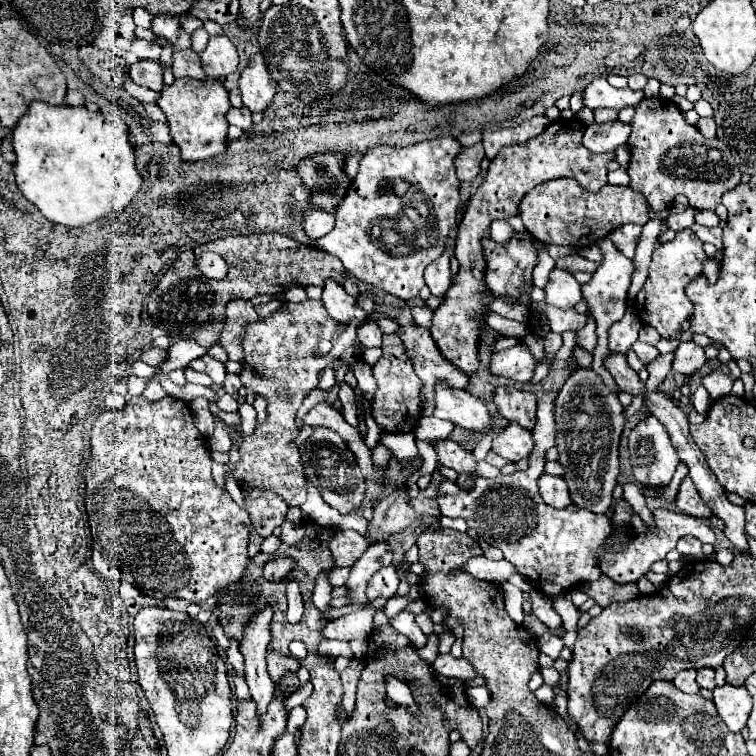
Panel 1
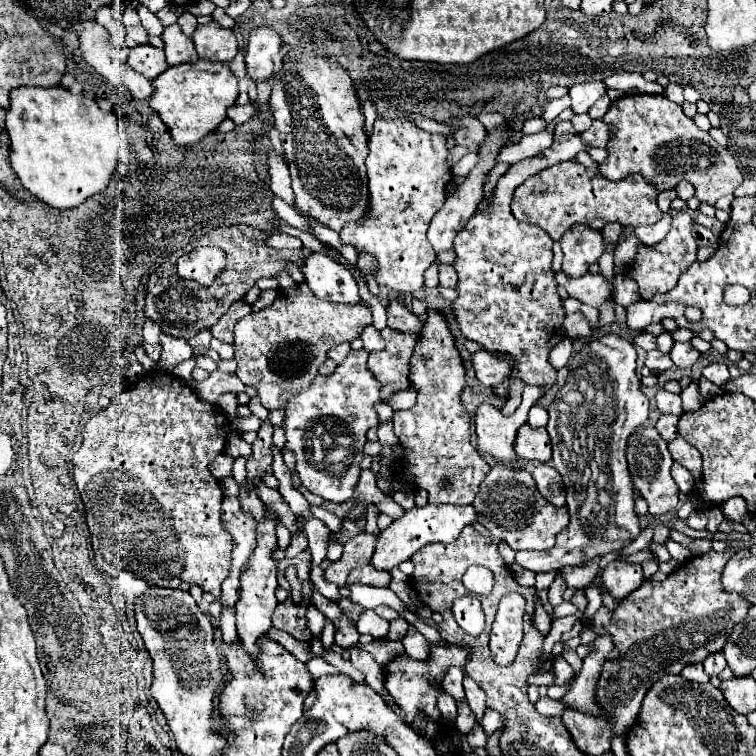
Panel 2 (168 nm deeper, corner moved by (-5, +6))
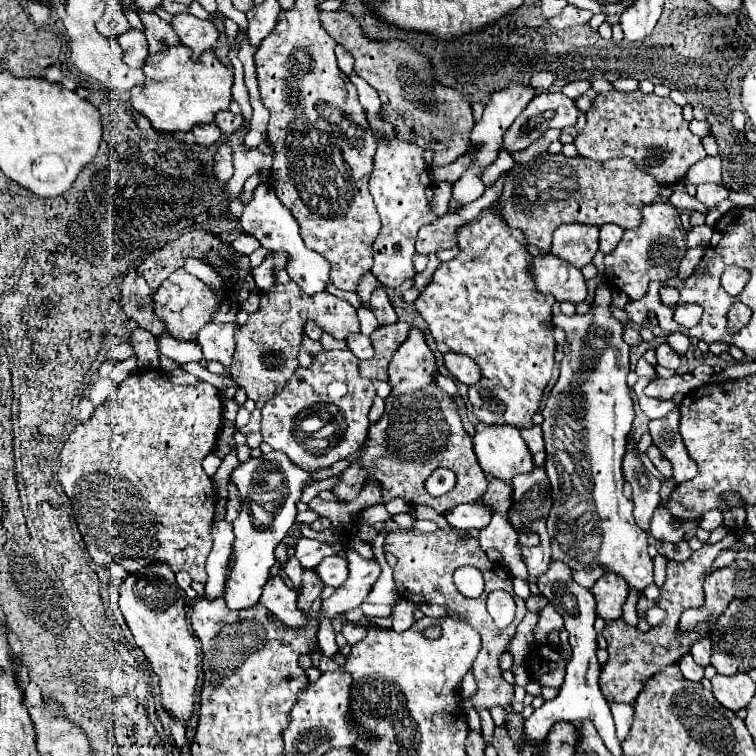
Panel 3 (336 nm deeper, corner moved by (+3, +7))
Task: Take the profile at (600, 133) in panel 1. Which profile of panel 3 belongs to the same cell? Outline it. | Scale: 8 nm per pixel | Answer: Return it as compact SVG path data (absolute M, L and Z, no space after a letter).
M498 201L456 231L458 255L446 263L446 271L452 271L452 281L446 275L440 275L440 285L436 283L436 297L432 297L432 305L416 305L416 309L426 319L438 343L446 343L454 353L464 353L480 365L482 381L470 385L468 389L474 417L486 425L508 423L524 429L532 427L532 415L538 411L544 387L548 385L554 367L556 341L552 327L552 305L556 299L550 293L536 289L532 255L528 253L526 237L520 229L508 227L496 205Z

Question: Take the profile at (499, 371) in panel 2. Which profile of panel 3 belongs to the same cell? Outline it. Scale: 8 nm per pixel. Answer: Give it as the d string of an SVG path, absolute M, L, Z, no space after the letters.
M446 353L444 355L444 365L464 385L474 385L474 383L480 381L480 367L466 355Z

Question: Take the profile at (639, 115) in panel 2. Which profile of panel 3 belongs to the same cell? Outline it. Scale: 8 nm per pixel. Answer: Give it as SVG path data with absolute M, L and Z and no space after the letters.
M640 89L620 93L600 93L594 107L586 113L586 127L574 139L578 155L604 163L614 157L630 157L636 167L652 175L660 185L682 181L686 171L706 157L702 139L688 129L682 109L670 97L642 93Z

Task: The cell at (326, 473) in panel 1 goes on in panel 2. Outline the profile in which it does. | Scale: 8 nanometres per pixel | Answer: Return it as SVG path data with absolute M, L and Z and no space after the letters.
M350 350L346 360L336 366L336 370L330 376L316 376L314 382L306 390L302 390L298 396L290 398L284 412L284 432L286 432L286 448L294 452L296 456L296 472L300 476L302 486L306 486L312 494L322 496L330 502L346 502L354 496L354 486L358 484L360 476L360 460L362 460L362 448L366 444L366 432L378 424L376 404L382 402L380 398L380 384L374 380L366 366L368 350Z

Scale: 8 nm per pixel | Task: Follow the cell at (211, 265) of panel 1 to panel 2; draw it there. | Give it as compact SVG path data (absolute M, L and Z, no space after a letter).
M196 248L178 258L178 276L184 280L198 282L200 286L210 286L216 274L224 268L226 258L218 248Z

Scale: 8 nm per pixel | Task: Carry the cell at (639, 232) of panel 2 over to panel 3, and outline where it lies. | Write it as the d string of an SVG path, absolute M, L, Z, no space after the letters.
M614 223L600 225L600 251L610 253L616 247L616 243L622 239L622 235L624 235L624 229L620 225L614 225Z

